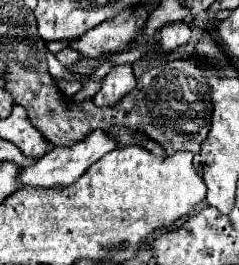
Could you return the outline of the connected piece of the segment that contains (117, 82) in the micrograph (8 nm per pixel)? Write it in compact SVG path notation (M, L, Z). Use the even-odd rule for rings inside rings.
M118 65L104 77L104 85L94 95L92 101L96 105L112 107L112 105L118 103L118 99L128 95L128 91L134 89L134 87L136 87L136 79L134 79L134 73L132 73L132 65Z

